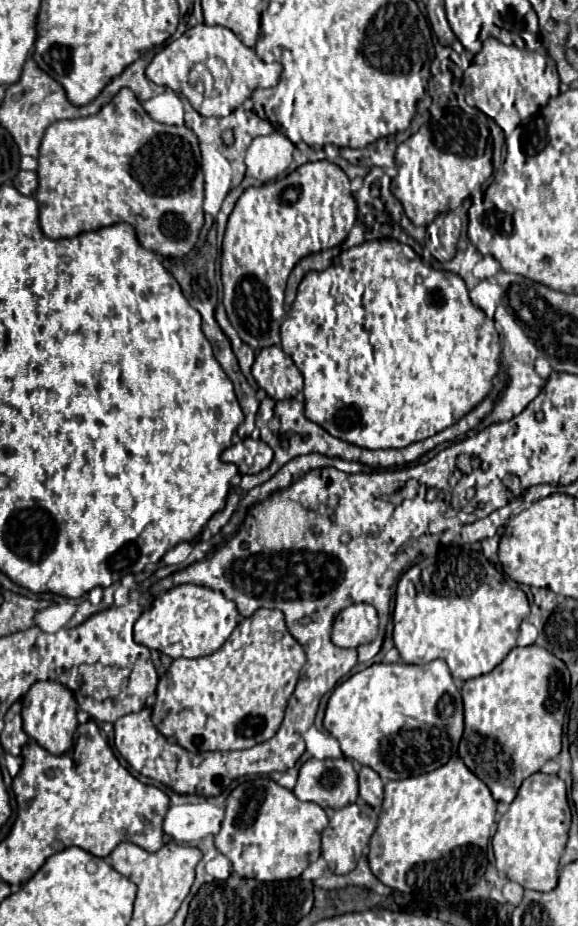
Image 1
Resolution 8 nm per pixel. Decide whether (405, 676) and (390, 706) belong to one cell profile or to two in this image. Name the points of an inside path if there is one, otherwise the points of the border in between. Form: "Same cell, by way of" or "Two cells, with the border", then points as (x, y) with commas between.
Same cell, by way of (397, 692)

